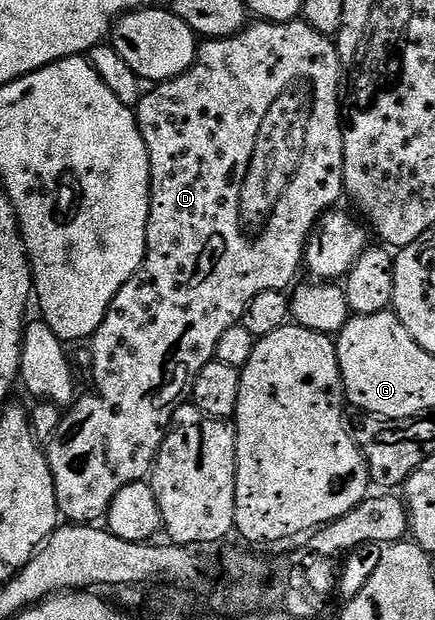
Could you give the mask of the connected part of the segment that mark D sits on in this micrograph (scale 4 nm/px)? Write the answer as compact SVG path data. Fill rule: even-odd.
M262 21L252 22L243 28L237 35L231 36L230 39L208 39L200 42L197 47L195 64L185 73L181 73L175 79L169 79L165 83L152 86L151 92L144 94L139 100L137 108L137 118L139 121L139 132L147 146L149 153L149 161L151 162L151 216L147 222L147 252L143 258L143 264L137 269L137 273L131 280L124 285L117 293L117 297L113 297L113 301L109 305L109 309L105 313L105 321L101 321L101 325L96 329L95 334L89 340L91 346L91 375L95 378L95 387L99 392L96 395L80 394L75 402L70 404L69 410L64 414L61 425L57 425L57 433L53 433L53 437L46 444L45 454L51 472L53 473L53 481L55 482L55 496L59 502L59 514L68 524L71 525L95 525L106 516L109 505L113 501L113 497L117 497L117 493L121 493L121 489L125 489L125 485L130 483L142 483L151 474L152 467L155 466L155 458L159 456L161 445L167 436L167 428L171 425L171 418L175 412L175 408L184 402L185 396L190 392L191 385L195 378L201 373L201 369L205 369L207 363L212 362L215 358L215 346L217 341L221 341L221 333L225 333L225 329L233 329L240 326L243 321L243 315L247 311L248 303L253 301L253 297L257 297L266 291L282 291L286 292L288 288L296 282L295 274L298 273L299 267L304 266L305 256L307 253L307 241L311 238L312 231L315 230L317 224L322 220L328 211L336 206L335 203L339 198L344 198L345 188L343 185L343 128L341 122L341 72L339 69L339 48L333 42L332 36L317 33L317 29L313 29L302 21L293 23L265 23Z

